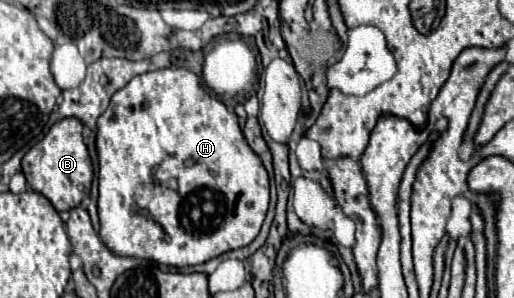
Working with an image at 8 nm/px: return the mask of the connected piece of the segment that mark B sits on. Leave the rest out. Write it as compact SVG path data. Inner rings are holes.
M65 118L51 126L47 136L37 142L21 162L23 174L27 178L27 184L31 190L43 194L57 212L71 210L81 204L85 196L89 196L91 180L93 180L93 164L87 152L87 146L83 142L83 124L73 118Z

